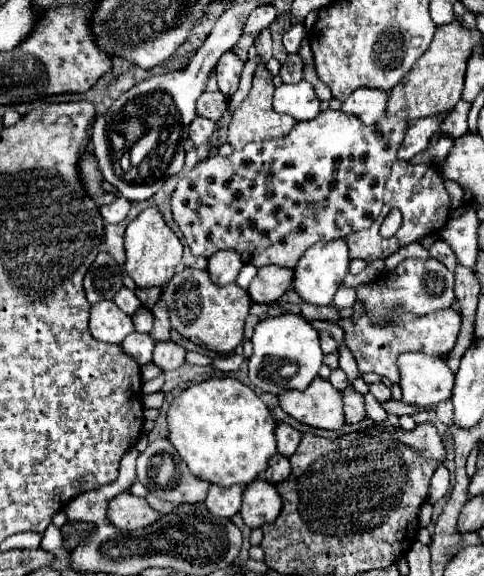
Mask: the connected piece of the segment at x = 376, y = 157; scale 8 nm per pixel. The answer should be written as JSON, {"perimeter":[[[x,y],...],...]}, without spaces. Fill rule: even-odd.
{"perimeter":[[[327,108],[313,120],[297,122],[285,138],[253,142],[231,156],[223,158],[215,154],[201,160],[179,180],[171,196],[173,220],[183,232],[193,256],[209,258],[219,250],[235,250],[241,254],[243,264],[257,268],[277,264],[293,270],[311,244],[345,238],[373,224],[381,212],[385,182],[397,160],[405,130],[407,110],[385,116],[373,126],[363,126],[357,116]]]}

